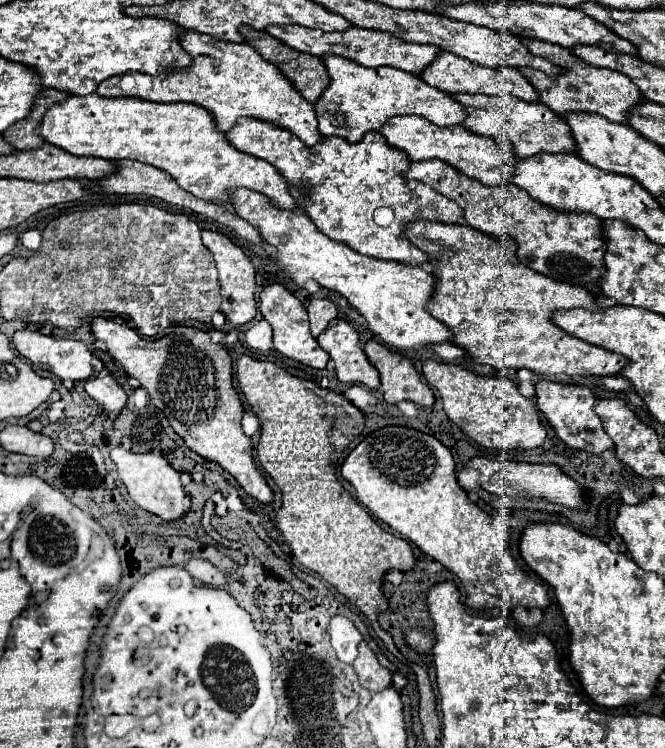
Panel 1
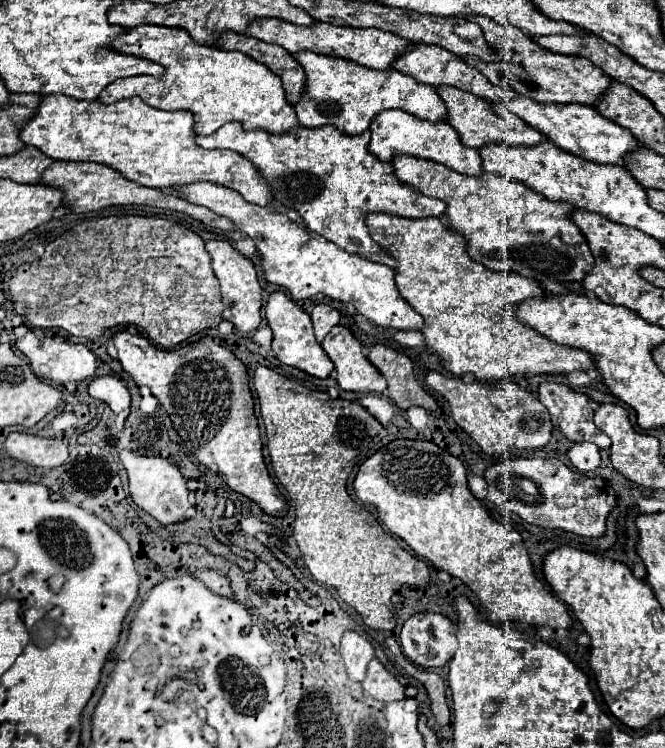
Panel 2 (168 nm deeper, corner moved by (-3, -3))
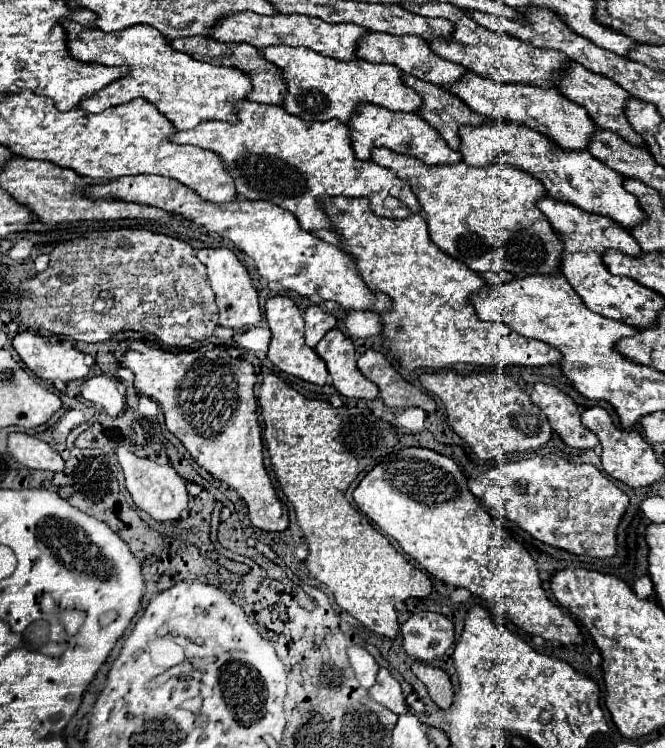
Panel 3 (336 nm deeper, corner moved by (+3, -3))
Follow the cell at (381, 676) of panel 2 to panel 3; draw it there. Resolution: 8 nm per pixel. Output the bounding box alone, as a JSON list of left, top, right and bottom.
[369,669,407,715]

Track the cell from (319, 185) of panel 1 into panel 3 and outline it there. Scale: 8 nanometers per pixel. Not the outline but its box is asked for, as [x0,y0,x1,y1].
[169,101,419,229]

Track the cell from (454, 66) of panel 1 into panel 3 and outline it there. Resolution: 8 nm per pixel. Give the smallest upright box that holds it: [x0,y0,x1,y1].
[355,31,465,85]

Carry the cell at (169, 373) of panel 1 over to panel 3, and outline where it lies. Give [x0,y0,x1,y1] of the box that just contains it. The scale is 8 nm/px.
[119,341,289,531]

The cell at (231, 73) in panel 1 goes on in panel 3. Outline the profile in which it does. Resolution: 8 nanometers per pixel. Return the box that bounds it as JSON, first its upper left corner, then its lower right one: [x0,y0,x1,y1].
[61,17,249,131]

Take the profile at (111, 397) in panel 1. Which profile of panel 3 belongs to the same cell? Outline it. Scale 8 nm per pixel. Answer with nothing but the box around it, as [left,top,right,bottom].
[81,375,125,415]

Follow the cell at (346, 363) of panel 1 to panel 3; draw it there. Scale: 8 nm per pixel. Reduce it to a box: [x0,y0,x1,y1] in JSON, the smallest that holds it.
[315,329,379,399]

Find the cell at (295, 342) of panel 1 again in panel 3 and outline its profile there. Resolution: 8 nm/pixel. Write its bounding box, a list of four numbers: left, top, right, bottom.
[265,295,327,385]

